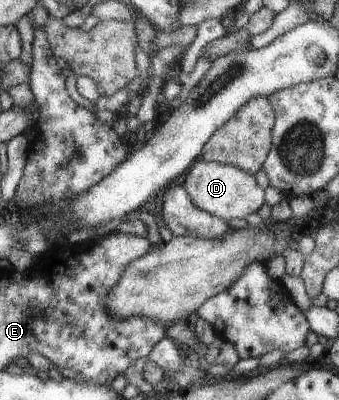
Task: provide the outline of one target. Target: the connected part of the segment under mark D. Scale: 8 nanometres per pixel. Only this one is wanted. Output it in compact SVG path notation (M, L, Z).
M197 158L186 173L182 185L193 205L225 221L234 218L243 219L245 215L257 211L263 205L263 189L255 183L253 175L232 165L206 162Z

